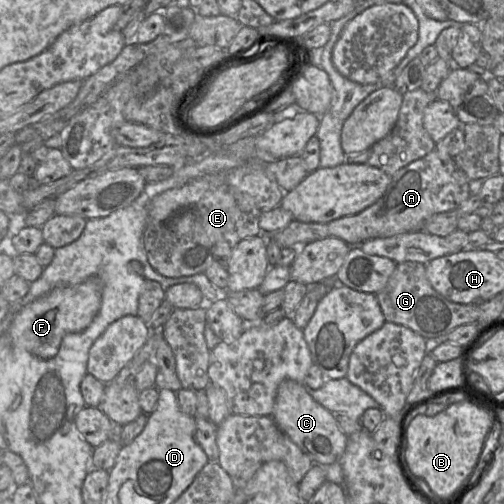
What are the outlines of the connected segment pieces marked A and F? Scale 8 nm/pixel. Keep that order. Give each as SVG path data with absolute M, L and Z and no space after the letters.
M434 149L396 171L391 176L383 196L358 214L328 223L306 223L294 219L280 231L263 234L270 236L282 248L300 248L327 237L340 238L351 246L359 246L369 239L420 231L424 222L433 214L454 210L466 200L470 196L469 182L465 173L457 167L453 157L439 154Z
M98 277L74 286L58 287L21 309L8 330L14 345L48 360L59 351L63 337L84 331L98 314L102 300L102 282Z

